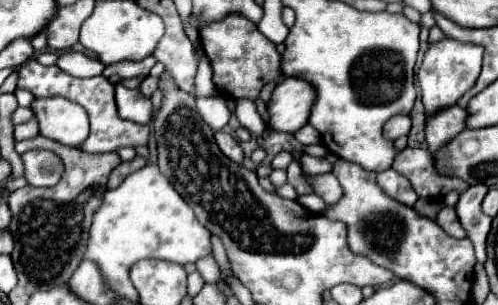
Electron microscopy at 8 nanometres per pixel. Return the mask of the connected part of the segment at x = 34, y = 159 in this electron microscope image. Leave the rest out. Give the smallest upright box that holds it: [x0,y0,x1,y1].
[21,149,63,187]

